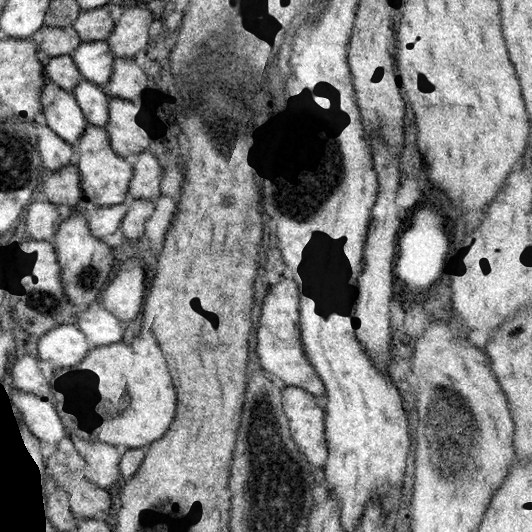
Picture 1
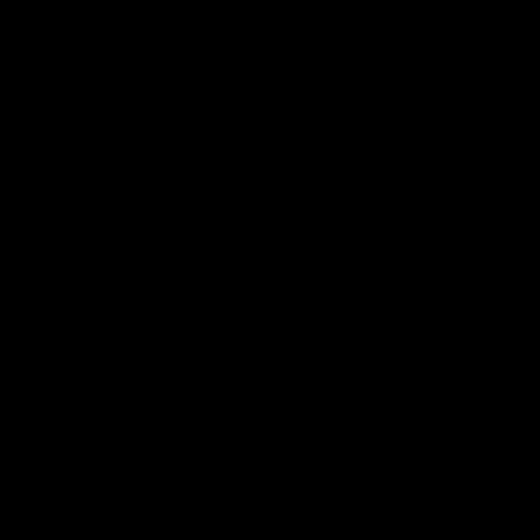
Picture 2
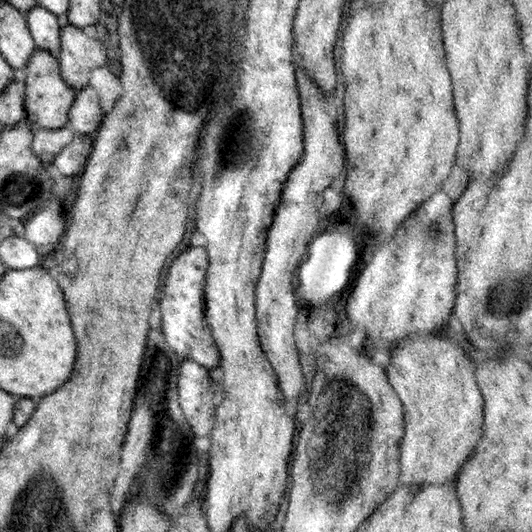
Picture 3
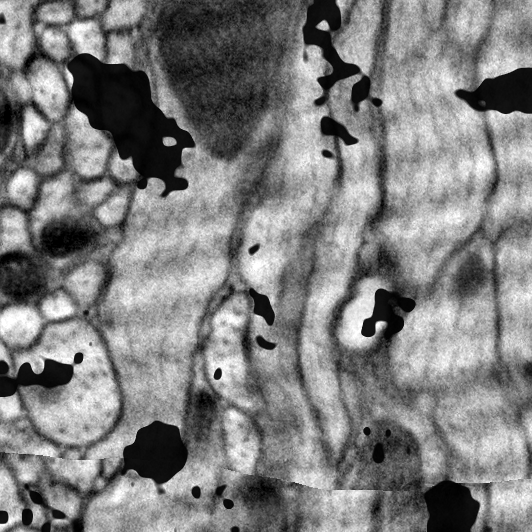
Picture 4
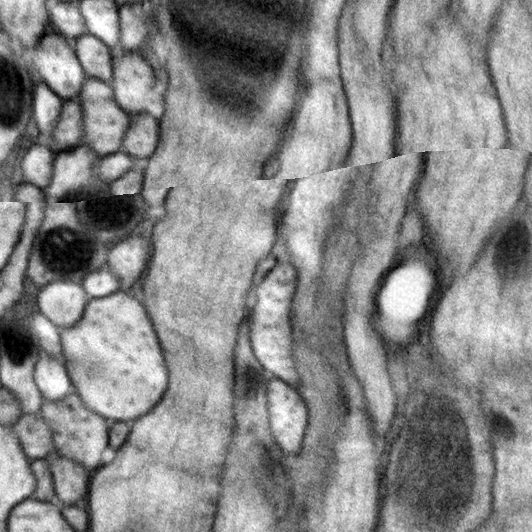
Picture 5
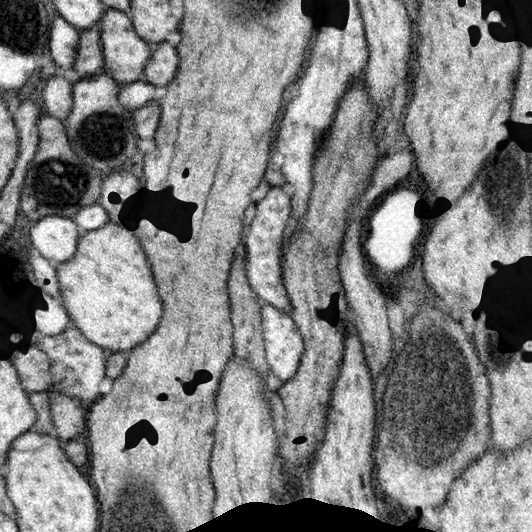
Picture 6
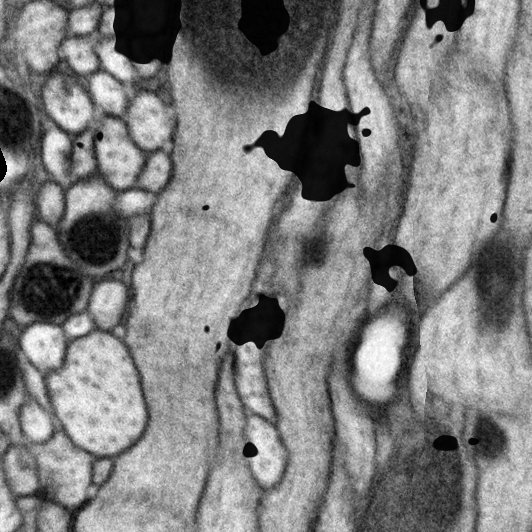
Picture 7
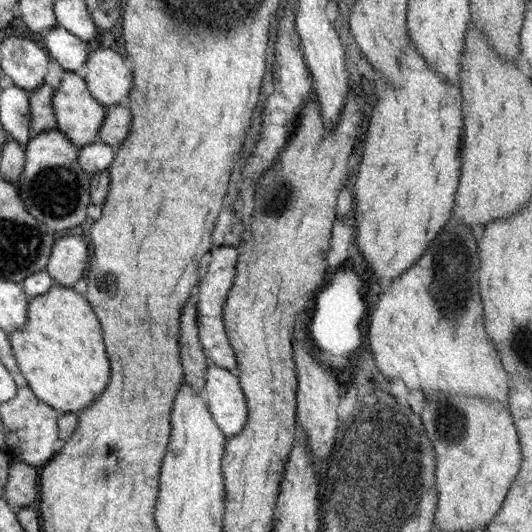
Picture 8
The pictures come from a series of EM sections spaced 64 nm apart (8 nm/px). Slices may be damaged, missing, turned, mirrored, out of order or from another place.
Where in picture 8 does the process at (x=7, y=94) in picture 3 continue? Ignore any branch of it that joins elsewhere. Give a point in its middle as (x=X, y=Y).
(x=43, y=119)

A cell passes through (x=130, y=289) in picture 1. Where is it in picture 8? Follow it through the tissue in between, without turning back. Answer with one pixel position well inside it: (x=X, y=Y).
(x=67, y=265)

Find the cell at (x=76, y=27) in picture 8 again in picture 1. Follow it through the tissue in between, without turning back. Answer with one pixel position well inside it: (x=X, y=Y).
(x=96, y=61)

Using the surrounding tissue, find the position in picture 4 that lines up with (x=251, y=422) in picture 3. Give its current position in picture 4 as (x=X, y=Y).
(x=298, y=466)

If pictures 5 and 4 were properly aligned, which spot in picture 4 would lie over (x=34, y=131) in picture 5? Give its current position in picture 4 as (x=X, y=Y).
(x=21, y=153)

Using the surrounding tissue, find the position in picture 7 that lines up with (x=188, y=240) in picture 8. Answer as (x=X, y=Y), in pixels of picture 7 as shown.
(x=228, y=287)

